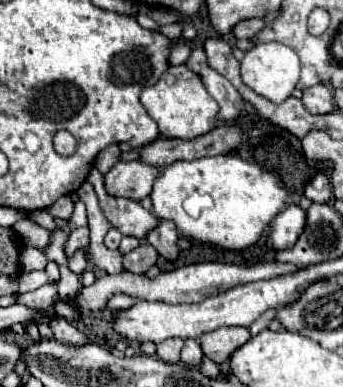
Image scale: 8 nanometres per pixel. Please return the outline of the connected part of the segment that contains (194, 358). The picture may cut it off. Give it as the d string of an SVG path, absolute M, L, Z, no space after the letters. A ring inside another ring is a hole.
M184 340L184 348L182 348L182 362L186 366L198 366L202 360L202 348L198 344L198 340Z

